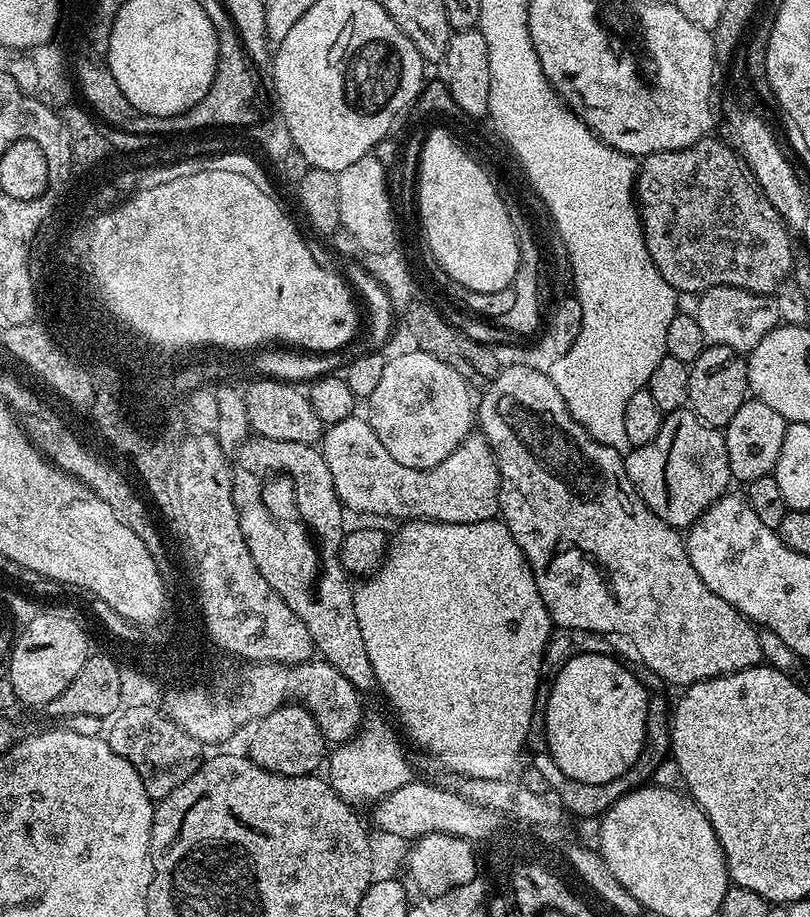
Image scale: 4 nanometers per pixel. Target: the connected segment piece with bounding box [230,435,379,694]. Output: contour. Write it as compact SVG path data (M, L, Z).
M258 435L245 440L235 452L236 460L234 456L230 464L232 501L242 538L250 550L250 558L254 558L254 566L258 566L258 574L270 582L274 594L278 594L278 598L298 614L302 626L310 630L312 646L319 659L334 666L360 693L375 693L379 684L374 668L370 666L370 654L366 654L366 642L362 642L362 630L358 630L354 584L340 560L340 545L346 535L346 509L334 490L334 478L330 478L323 456L310 444L278 442L278 438Z

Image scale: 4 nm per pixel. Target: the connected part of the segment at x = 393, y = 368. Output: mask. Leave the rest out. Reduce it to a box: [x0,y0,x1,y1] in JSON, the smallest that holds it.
[366,350,474,468]

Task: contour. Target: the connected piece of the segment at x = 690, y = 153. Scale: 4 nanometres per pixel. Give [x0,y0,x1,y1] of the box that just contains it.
[634,134,794,296]

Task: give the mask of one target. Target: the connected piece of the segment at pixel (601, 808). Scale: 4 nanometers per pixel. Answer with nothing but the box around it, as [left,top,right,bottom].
[527,732,670,821]

